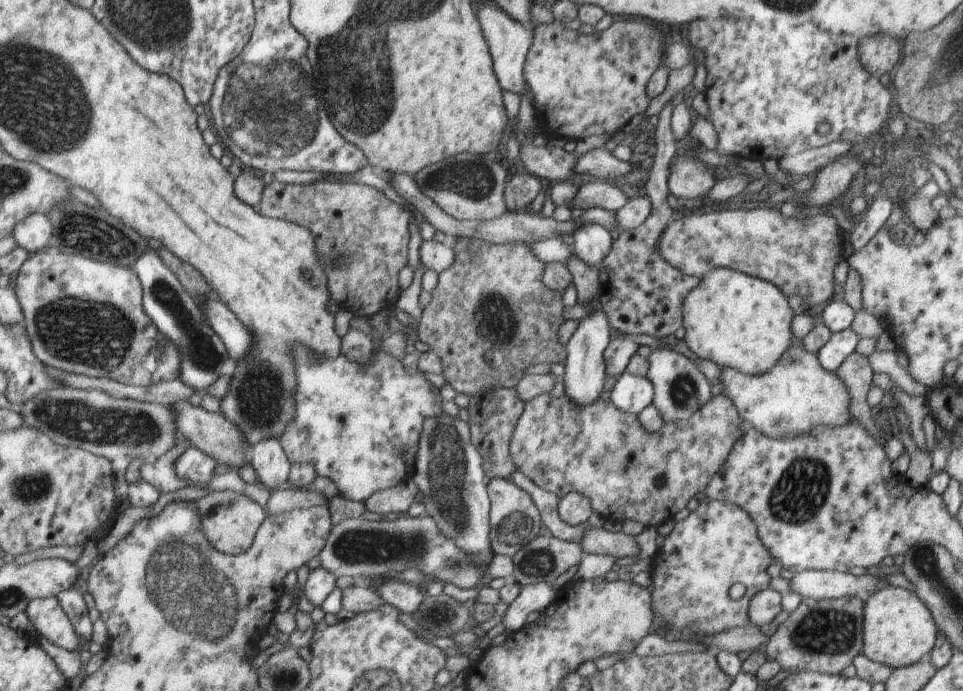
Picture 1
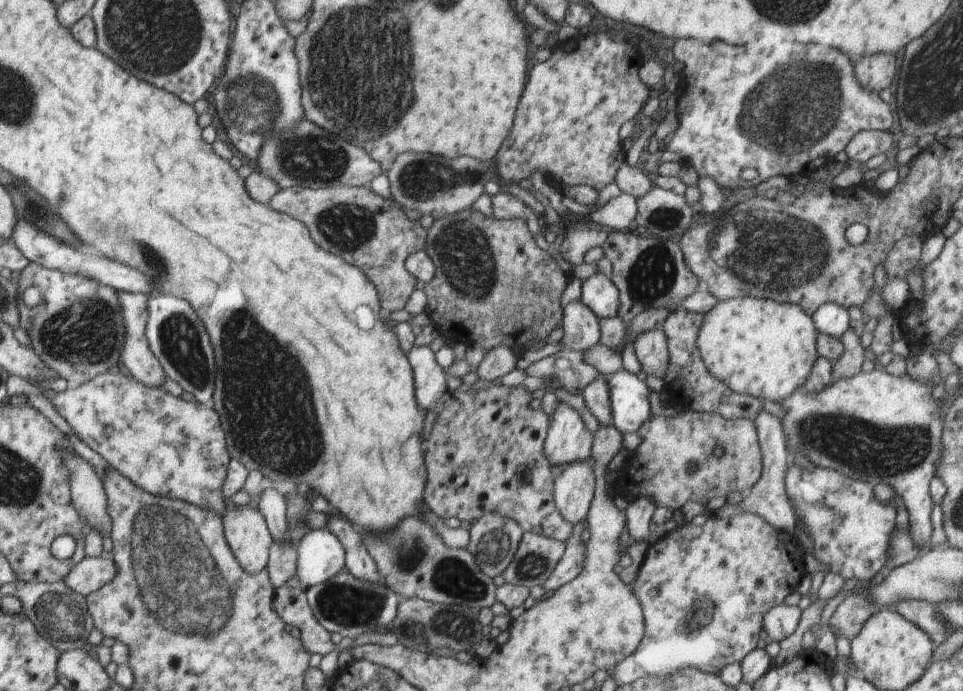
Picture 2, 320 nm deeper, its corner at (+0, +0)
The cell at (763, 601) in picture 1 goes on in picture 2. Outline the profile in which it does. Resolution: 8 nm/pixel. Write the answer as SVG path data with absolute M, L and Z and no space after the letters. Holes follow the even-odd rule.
M779 603L765 613L763 629L768 633L769 640L780 643L796 631L800 618L800 608Z

